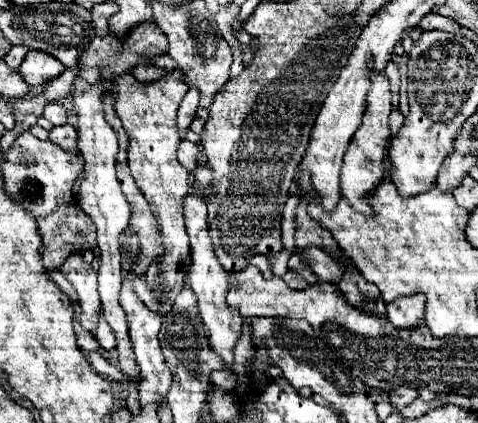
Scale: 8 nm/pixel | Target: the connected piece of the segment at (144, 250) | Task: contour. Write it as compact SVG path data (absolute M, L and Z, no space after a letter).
M102 95L102 107L104 107L104 113L106 113L106 121L110 123L110 127L118 133L118 143L120 143L120 151L118 151L118 157L116 157L116 171L118 171L118 183L122 185L122 193L126 195L128 203L130 203L130 211L132 211L132 217L130 217L130 223L128 227L124 229L124 233L120 235L120 255L122 255L122 267L126 271L134 271L136 275L142 275L144 269L148 269L148 265L152 263L152 259L156 255L160 255L160 233L158 233L158 223L150 211L150 205L148 201L144 199L142 191L136 187L132 175L130 175L130 169L128 169L128 163L126 163L126 149L128 149L128 139L126 139L126 133L122 129L122 123L120 123L120 117L116 115L114 111L114 97L112 95Z

